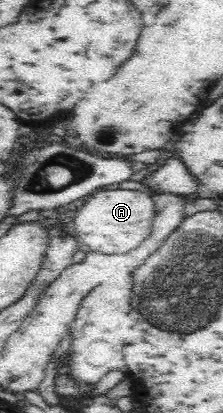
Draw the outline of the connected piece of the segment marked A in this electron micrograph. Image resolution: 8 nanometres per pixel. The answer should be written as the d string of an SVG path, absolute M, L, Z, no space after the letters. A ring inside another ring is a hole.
M100 188L84 197L77 205L73 226L77 239L85 249L125 254L128 250L140 247L150 233L155 203L152 193L146 190Z

